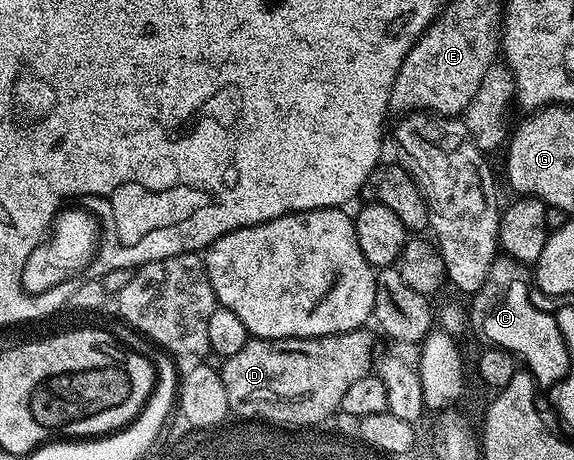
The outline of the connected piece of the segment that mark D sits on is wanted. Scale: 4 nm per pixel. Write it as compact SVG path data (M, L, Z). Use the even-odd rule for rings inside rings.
M367 327L352 332L335 332L332 336L306 336L299 340L261 340L250 338L238 354L227 357L219 369L225 383L229 405L248 415L268 416L275 420L313 420L319 425L339 409L342 394L358 378L369 375L372 368L372 336Z

